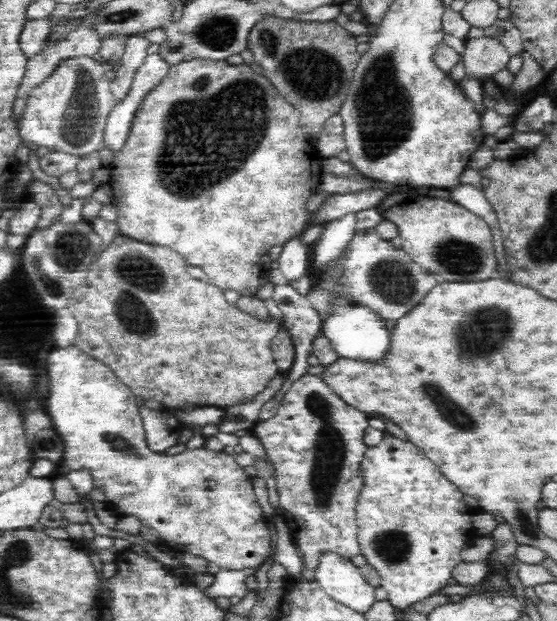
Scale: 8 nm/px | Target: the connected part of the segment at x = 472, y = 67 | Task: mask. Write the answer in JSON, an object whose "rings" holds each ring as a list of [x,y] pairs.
{"rings":[[[486,36],[480,39],[467,39],[466,50],[462,54],[465,75],[472,80],[484,83],[491,80],[492,75],[508,66],[511,56],[504,46],[496,40],[490,40]]]}

